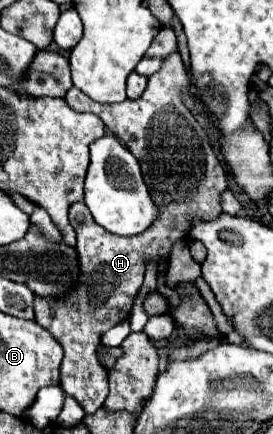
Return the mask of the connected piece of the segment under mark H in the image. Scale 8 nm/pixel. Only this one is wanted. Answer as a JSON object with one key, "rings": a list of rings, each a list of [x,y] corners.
{"rings":[[[176,51],[172,53],[172,59],[164,61],[162,69],[148,79],[148,85],[138,99],[126,99],[116,105],[100,105],[76,87],[70,87],[64,97],[74,111],[98,115],[104,125],[126,143],[138,159],[148,191],[154,195],[154,201],[162,211],[152,229],[146,229],[136,237],[120,237],[102,229],[92,219],[84,203],[74,203],[70,207],[70,225],[78,235],[76,251],[80,261],[80,283],[64,297],[34,299],[36,323],[48,329],[64,347],[60,385],[80,403],[86,415],[96,413],[108,395],[108,373],[96,359],[96,349],[100,345],[100,337],[130,315],[134,297],[144,281],[144,257],[156,263],[160,263],[160,259],[168,261],[172,245],[188,233],[188,217],[214,219],[222,213],[220,193],[228,187],[226,173],[210,147],[206,131],[186,109],[182,101],[184,93],[190,93],[190,77],[184,69],[180,53]]]}

